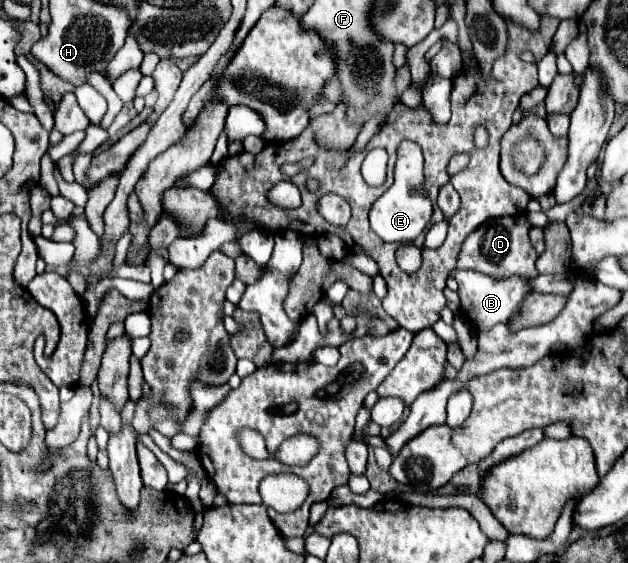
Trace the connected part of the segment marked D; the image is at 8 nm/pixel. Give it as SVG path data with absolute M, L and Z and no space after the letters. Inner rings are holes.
M526 214L520 216L500 216L500 218L490 218L486 220L478 230L474 230L466 242L460 248L456 270L476 270L482 274L488 274L490 278L504 280L514 274L522 274L528 278L536 278L536 250L528 238L532 224Z

